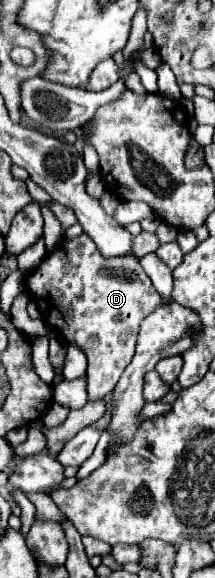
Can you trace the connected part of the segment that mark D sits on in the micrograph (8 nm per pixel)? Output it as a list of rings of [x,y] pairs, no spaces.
[[[85,233],[77,239],[61,241],[53,253],[45,255],[41,265],[27,275],[25,287],[47,325],[67,341],[77,343],[87,355],[87,393],[93,401],[107,397],[129,365],[141,319],[155,307],[169,303],[155,291],[137,257],[105,259]]]

